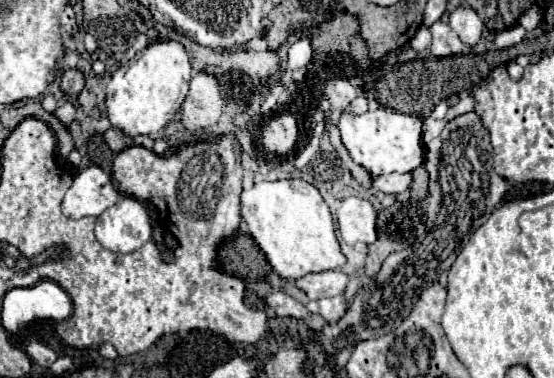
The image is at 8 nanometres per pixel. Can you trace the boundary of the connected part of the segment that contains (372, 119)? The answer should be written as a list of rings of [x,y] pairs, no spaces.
[[[376,108],[368,110],[362,116],[342,114],[338,120],[338,128],[342,134],[342,144],[346,146],[352,160],[364,166],[372,174],[372,178],[392,172],[406,174],[426,162],[426,146],[422,142],[422,120],[418,116],[392,112],[388,108]]]

